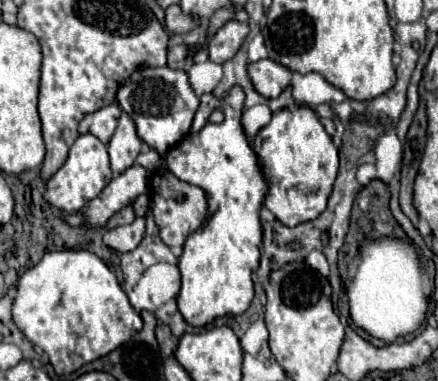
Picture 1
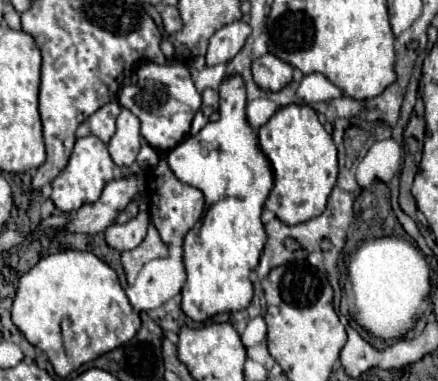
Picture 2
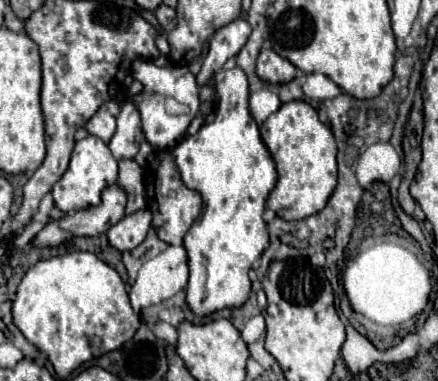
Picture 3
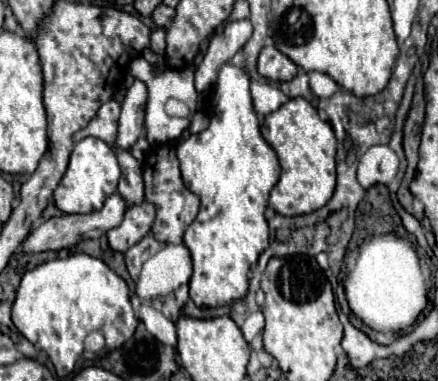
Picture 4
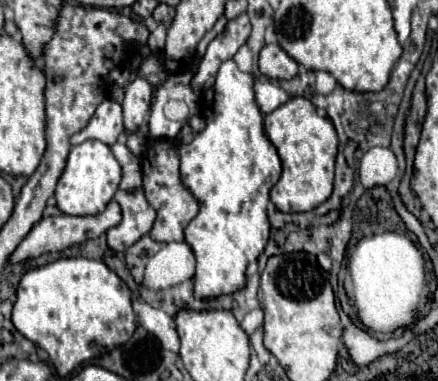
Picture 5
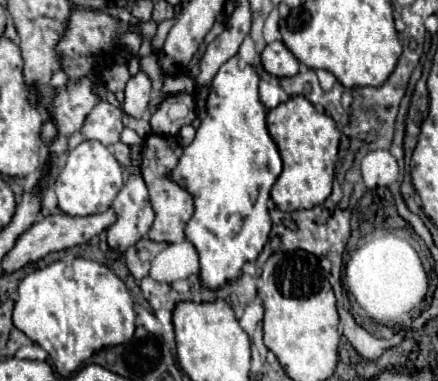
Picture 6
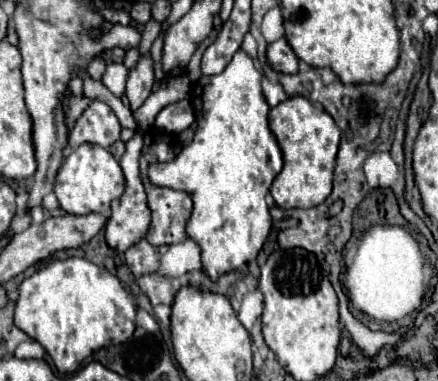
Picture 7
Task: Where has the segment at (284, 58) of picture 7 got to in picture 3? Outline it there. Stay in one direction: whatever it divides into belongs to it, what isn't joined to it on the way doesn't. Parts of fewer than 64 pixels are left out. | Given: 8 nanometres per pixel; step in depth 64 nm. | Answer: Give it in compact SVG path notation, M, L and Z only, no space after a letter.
M264 48L256 60L256 74L268 84L286 84L294 78L296 66L286 58L278 56L274 50Z

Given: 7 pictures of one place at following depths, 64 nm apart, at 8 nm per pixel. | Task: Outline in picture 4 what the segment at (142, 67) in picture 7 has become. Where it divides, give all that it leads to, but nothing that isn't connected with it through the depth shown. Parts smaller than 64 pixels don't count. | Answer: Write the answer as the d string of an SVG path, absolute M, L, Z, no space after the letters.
M134 80L134 84L128 88L128 94L122 102L122 112L118 118L118 136L116 136L114 148L132 152L132 144L136 144L136 140L142 138L146 98L148 98L146 84L140 80Z

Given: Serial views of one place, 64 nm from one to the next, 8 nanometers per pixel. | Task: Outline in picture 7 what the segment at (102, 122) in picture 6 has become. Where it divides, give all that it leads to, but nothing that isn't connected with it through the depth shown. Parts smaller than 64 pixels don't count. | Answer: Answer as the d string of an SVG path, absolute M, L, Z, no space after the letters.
M94 100L70 132L68 146L78 148L84 142L94 142L102 148L108 148L110 144L120 140L120 130L120 122L112 108L100 100Z

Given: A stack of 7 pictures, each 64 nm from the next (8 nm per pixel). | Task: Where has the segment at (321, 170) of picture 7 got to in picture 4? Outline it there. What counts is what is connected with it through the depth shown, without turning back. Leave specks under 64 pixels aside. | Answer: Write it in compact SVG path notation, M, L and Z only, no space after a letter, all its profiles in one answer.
M292 98L286 104L282 104L276 112L268 114L264 118L260 130L262 130L264 140L276 152L280 168L282 168L280 180L272 188L268 204L282 216L300 216L300 214L310 214L310 212L316 212L318 208L322 208L332 198L332 192L334 192L334 186L336 186L336 162L334 162L334 156L336 156L337 152L337 139L334 136L332 126L328 122L320 120L316 108L308 100Z

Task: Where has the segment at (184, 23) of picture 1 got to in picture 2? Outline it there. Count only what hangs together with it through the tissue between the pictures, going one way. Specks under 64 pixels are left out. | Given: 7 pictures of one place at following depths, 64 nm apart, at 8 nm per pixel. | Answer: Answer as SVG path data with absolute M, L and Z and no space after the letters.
M166 6L162 10L162 22L164 22L164 30L168 34L176 34L180 32L180 12L176 6Z

